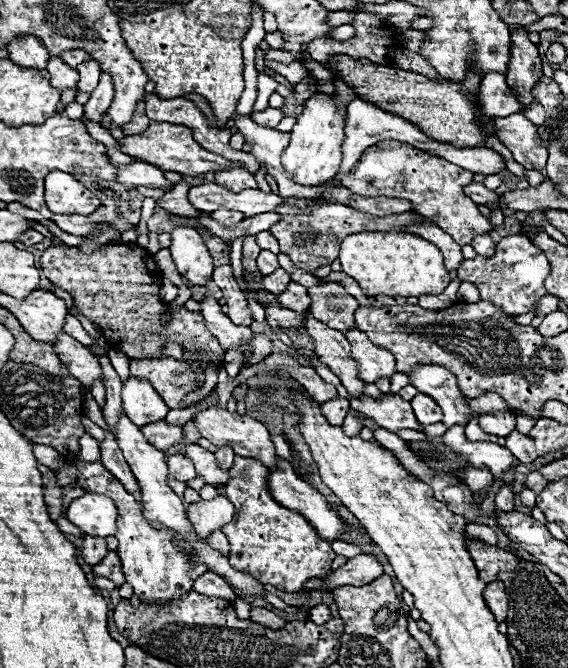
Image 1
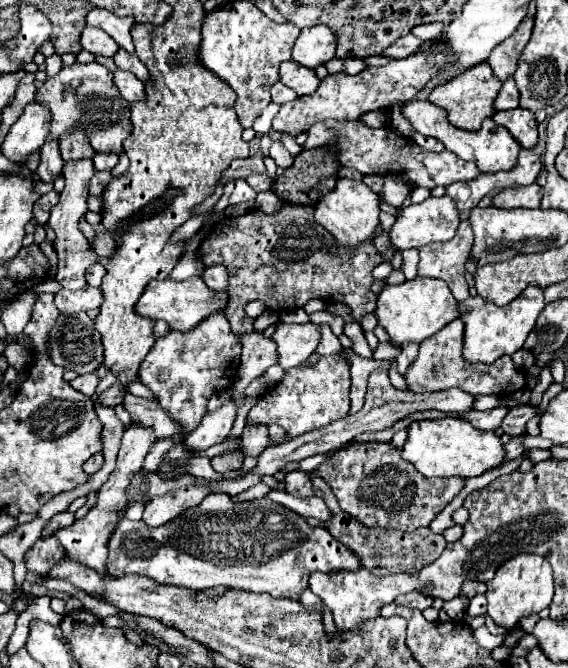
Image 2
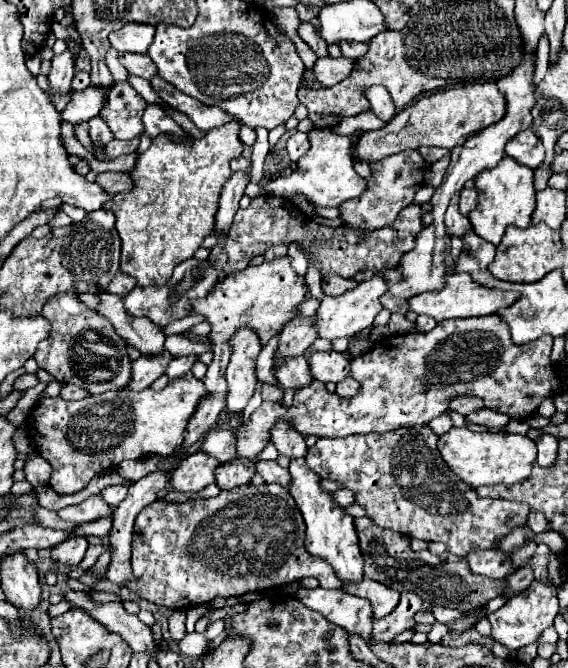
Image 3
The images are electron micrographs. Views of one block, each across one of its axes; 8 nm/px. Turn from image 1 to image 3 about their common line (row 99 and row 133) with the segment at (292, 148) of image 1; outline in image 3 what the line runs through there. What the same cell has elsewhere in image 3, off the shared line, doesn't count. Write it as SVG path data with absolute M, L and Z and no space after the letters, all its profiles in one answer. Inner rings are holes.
M314 128L310 130L310 150L296 162L298 168L288 178L272 178L266 186L266 192L290 198L296 192L306 194L310 202L322 208L338 208L342 202L356 198L364 192L366 180L360 178L354 170L352 160L352 140L348 136L338 136L332 130Z

